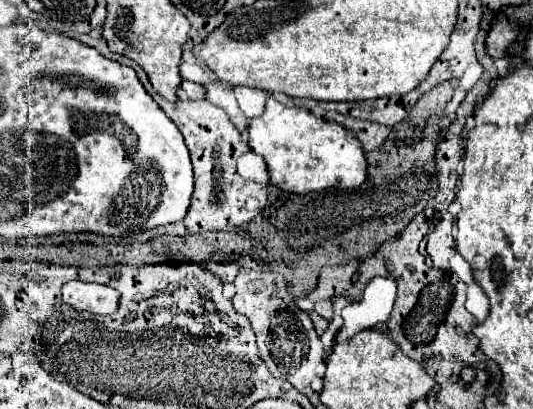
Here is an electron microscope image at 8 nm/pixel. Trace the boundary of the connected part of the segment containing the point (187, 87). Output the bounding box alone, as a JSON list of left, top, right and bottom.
[182,80,206,100]

